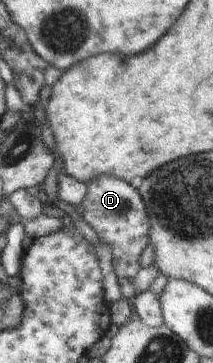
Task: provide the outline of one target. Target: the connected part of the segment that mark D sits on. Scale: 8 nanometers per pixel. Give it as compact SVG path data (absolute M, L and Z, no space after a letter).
M98 177L97 180L87 184L88 193L84 201L77 207L82 219L90 225L100 242L112 248L114 271L118 276L118 284L123 297L133 301L140 293L134 288L134 279L141 269L140 257L149 245L150 219L145 204L138 191L131 183L126 183L116 177Z

